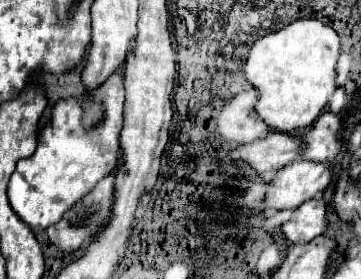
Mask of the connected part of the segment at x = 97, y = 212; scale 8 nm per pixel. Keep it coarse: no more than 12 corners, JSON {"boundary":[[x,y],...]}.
{"boundary":[[113,173],[47,229],[63,251],[85,249],[109,217]]}

